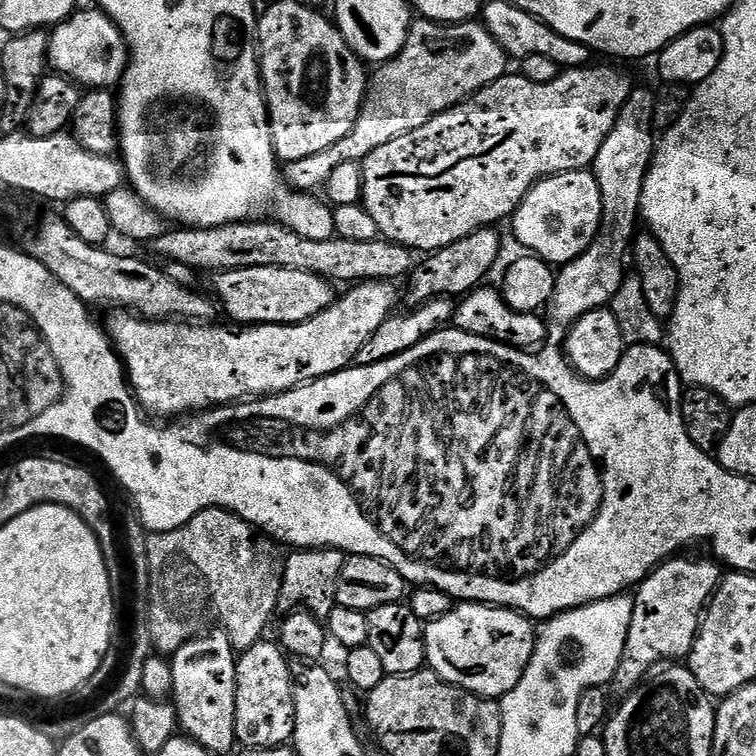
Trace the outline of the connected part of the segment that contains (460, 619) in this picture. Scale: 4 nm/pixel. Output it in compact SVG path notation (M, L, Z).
M457 603L437 620L427 621L424 629L424 654L427 667L442 677L447 684L464 688L467 692L473 692L475 696L499 698L514 690L526 666L530 666L535 645L536 628L529 617L516 611L515 608L497 608L491 604Z

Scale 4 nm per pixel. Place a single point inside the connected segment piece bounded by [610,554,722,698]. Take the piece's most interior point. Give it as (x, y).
(669, 603)

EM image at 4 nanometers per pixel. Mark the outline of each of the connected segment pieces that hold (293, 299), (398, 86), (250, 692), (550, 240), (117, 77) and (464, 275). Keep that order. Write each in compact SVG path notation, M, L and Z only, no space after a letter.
M250 266L211 277L215 299L224 303L229 321L240 326L253 324L301 324L329 308L334 299L333 285L306 270L286 270L278 266Z
M417 19L408 32L406 46L402 46L402 50L393 60L379 65L371 73L368 91L364 94L364 104L358 114L358 122L354 122L354 130L350 130L346 138L334 142L334 146L326 146L326 150L318 150L318 154L310 154L310 158L302 158L298 162L288 164L282 172L285 181L298 192L312 194L323 189L326 178L330 178L334 166L342 166L342 162L351 160L362 162L374 150L378 150L378 146L386 146L386 142L394 142L394 138L402 138L402 134L410 134L410 130L426 126L430 118L457 107L478 90L490 86L490 82L505 76L509 71L508 64L510 65L508 53L502 50L494 34L485 28L483 23L468 20L464 24L439 24L434 20Z
M265 638L252 648L247 648L245 652L239 653L236 662L236 681L238 682L238 698L236 699L236 739L244 748L278 748L287 745L296 734L296 707L294 706L294 668L291 668L289 657L286 655L279 643L270 642L271 639Z
M591 171L560 172L557 176L546 176L536 181L534 187L526 194L523 202L516 207L510 217L512 232L525 253L542 258L547 264L563 266L578 258L596 241L602 222L602 194L598 182Z
M96 6L73 12L50 32L48 62L51 71L67 76L84 90L115 89L123 81L129 55L128 43L120 28Z
M495 227L480 228L450 246L427 253L407 277L409 305L428 304L441 298L463 298L481 287L500 260L500 236Z

